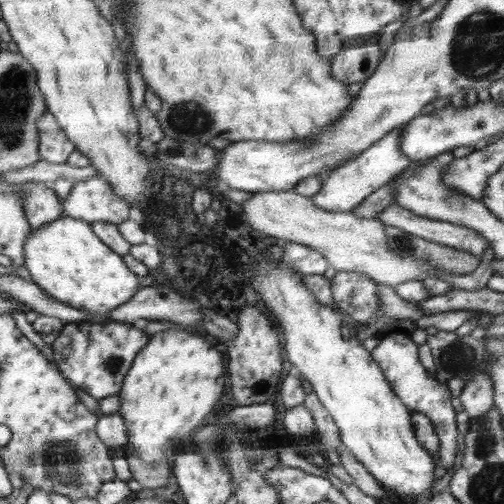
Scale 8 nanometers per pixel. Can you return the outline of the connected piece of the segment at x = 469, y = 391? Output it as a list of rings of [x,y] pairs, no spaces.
[[[478,370],[460,394],[463,412],[470,419],[484,417],[493,408],[493,389],[487,370]]]

